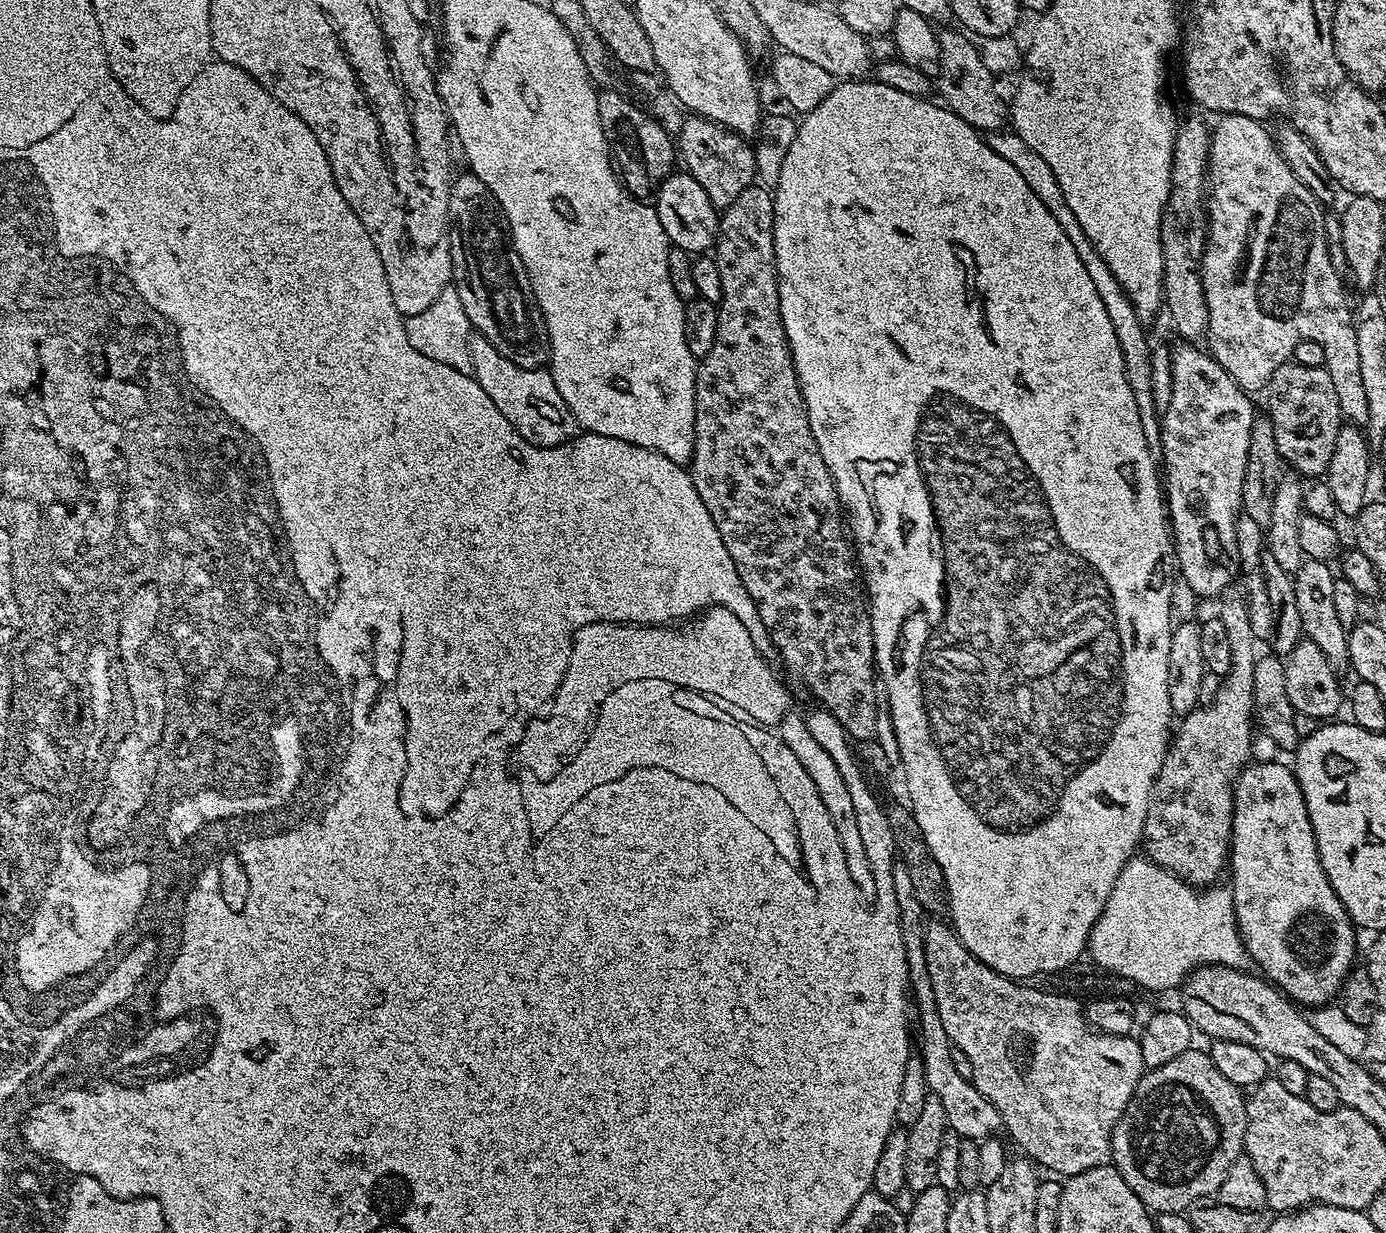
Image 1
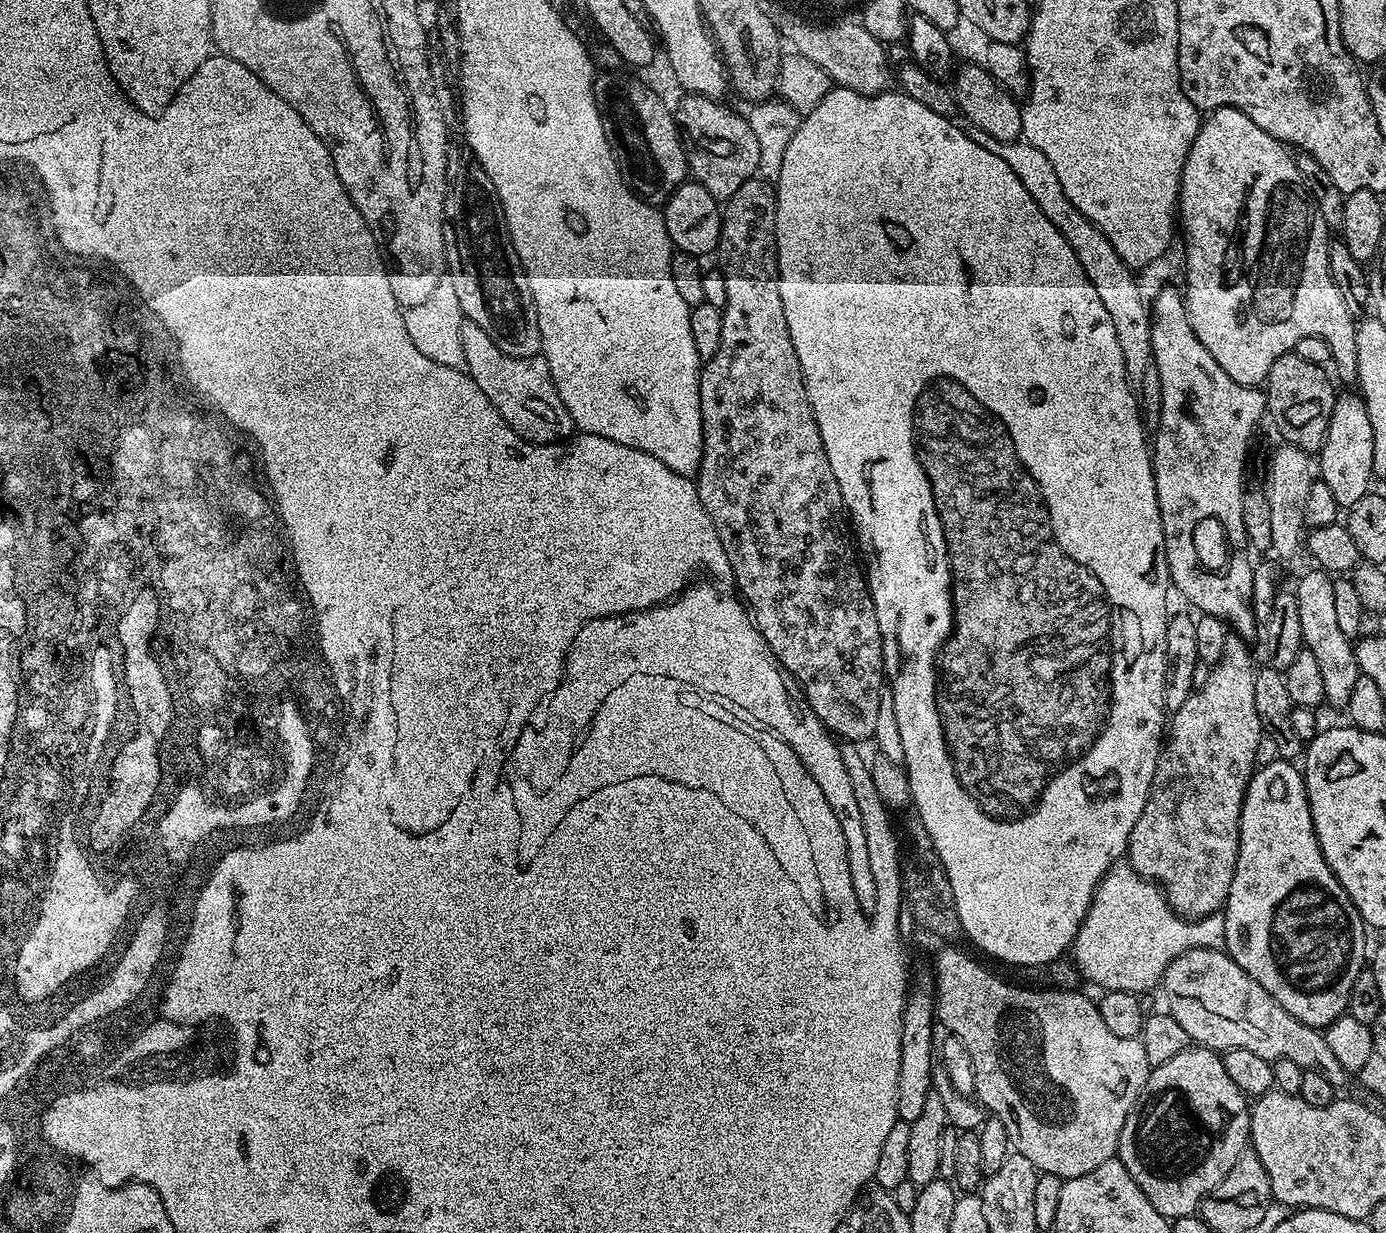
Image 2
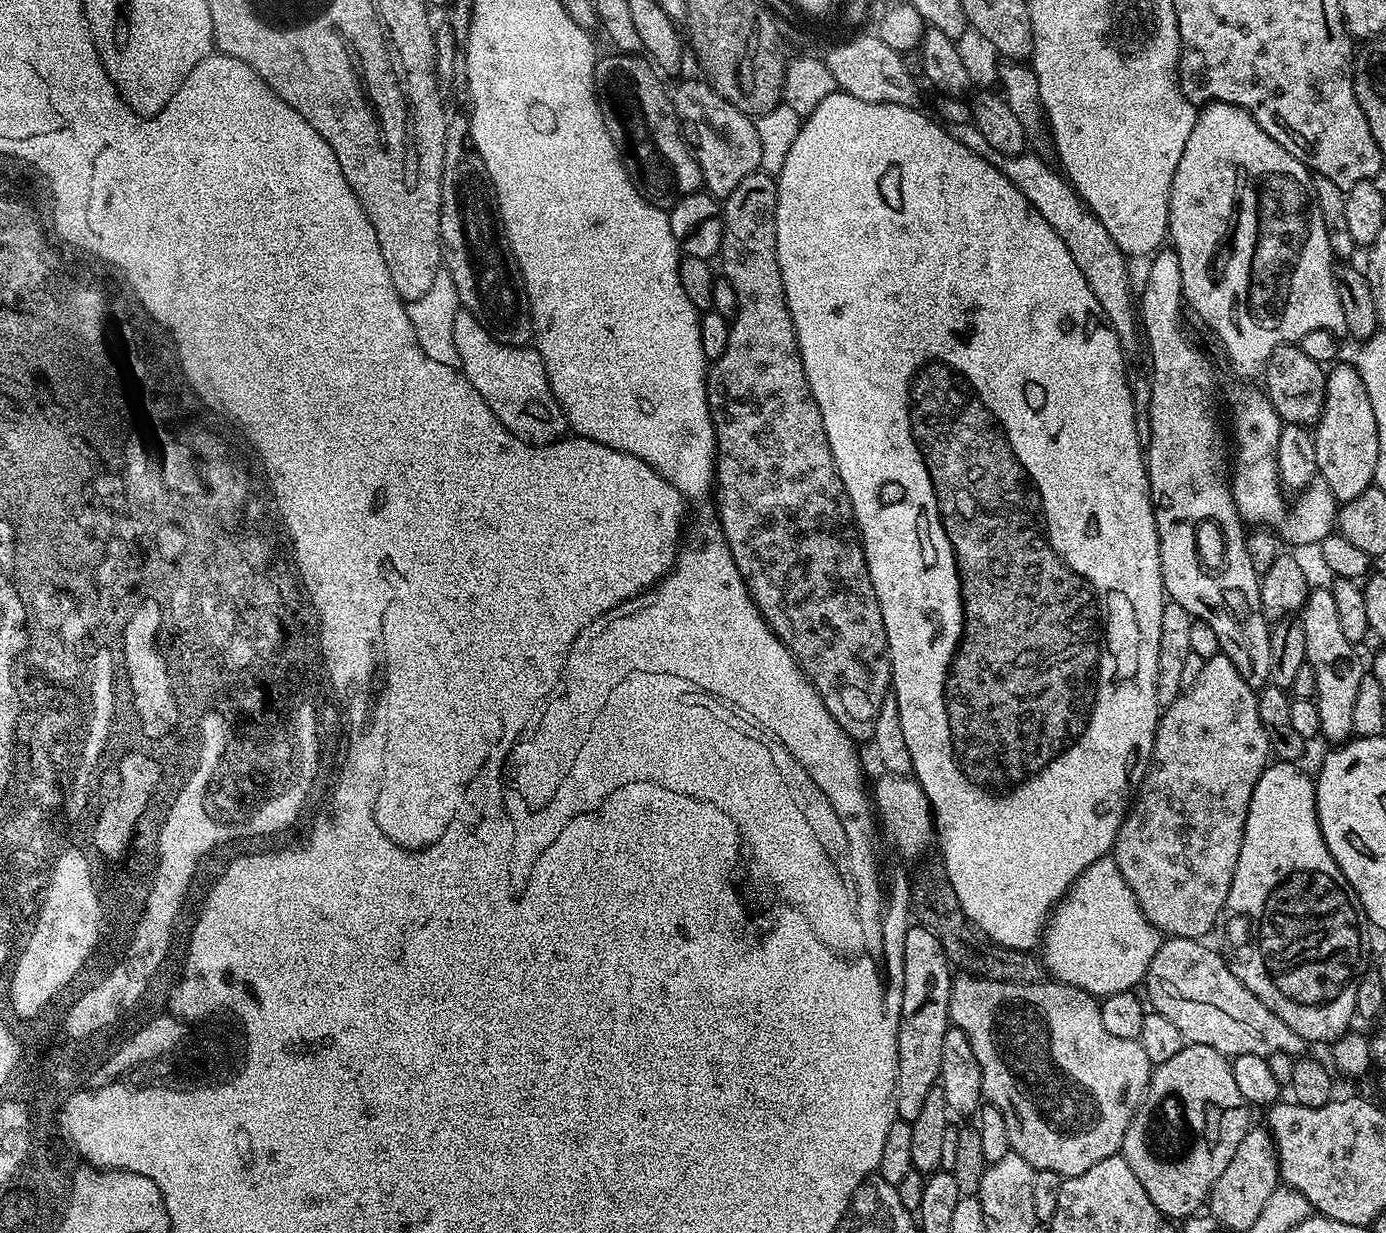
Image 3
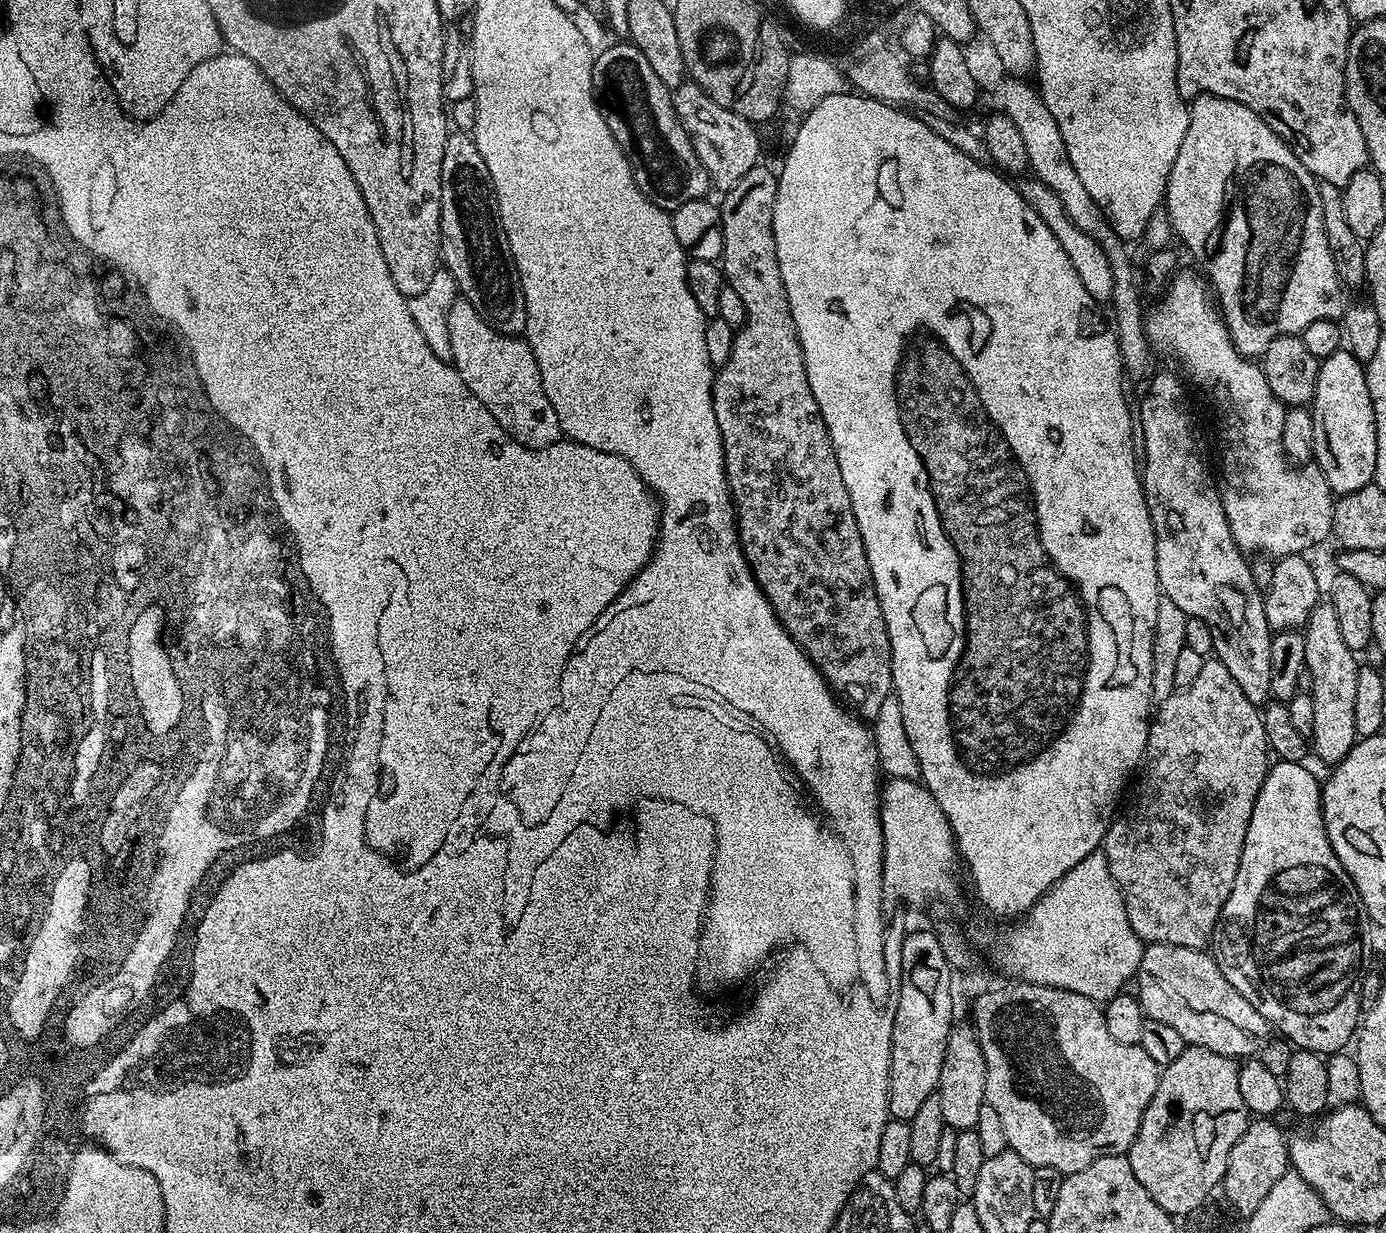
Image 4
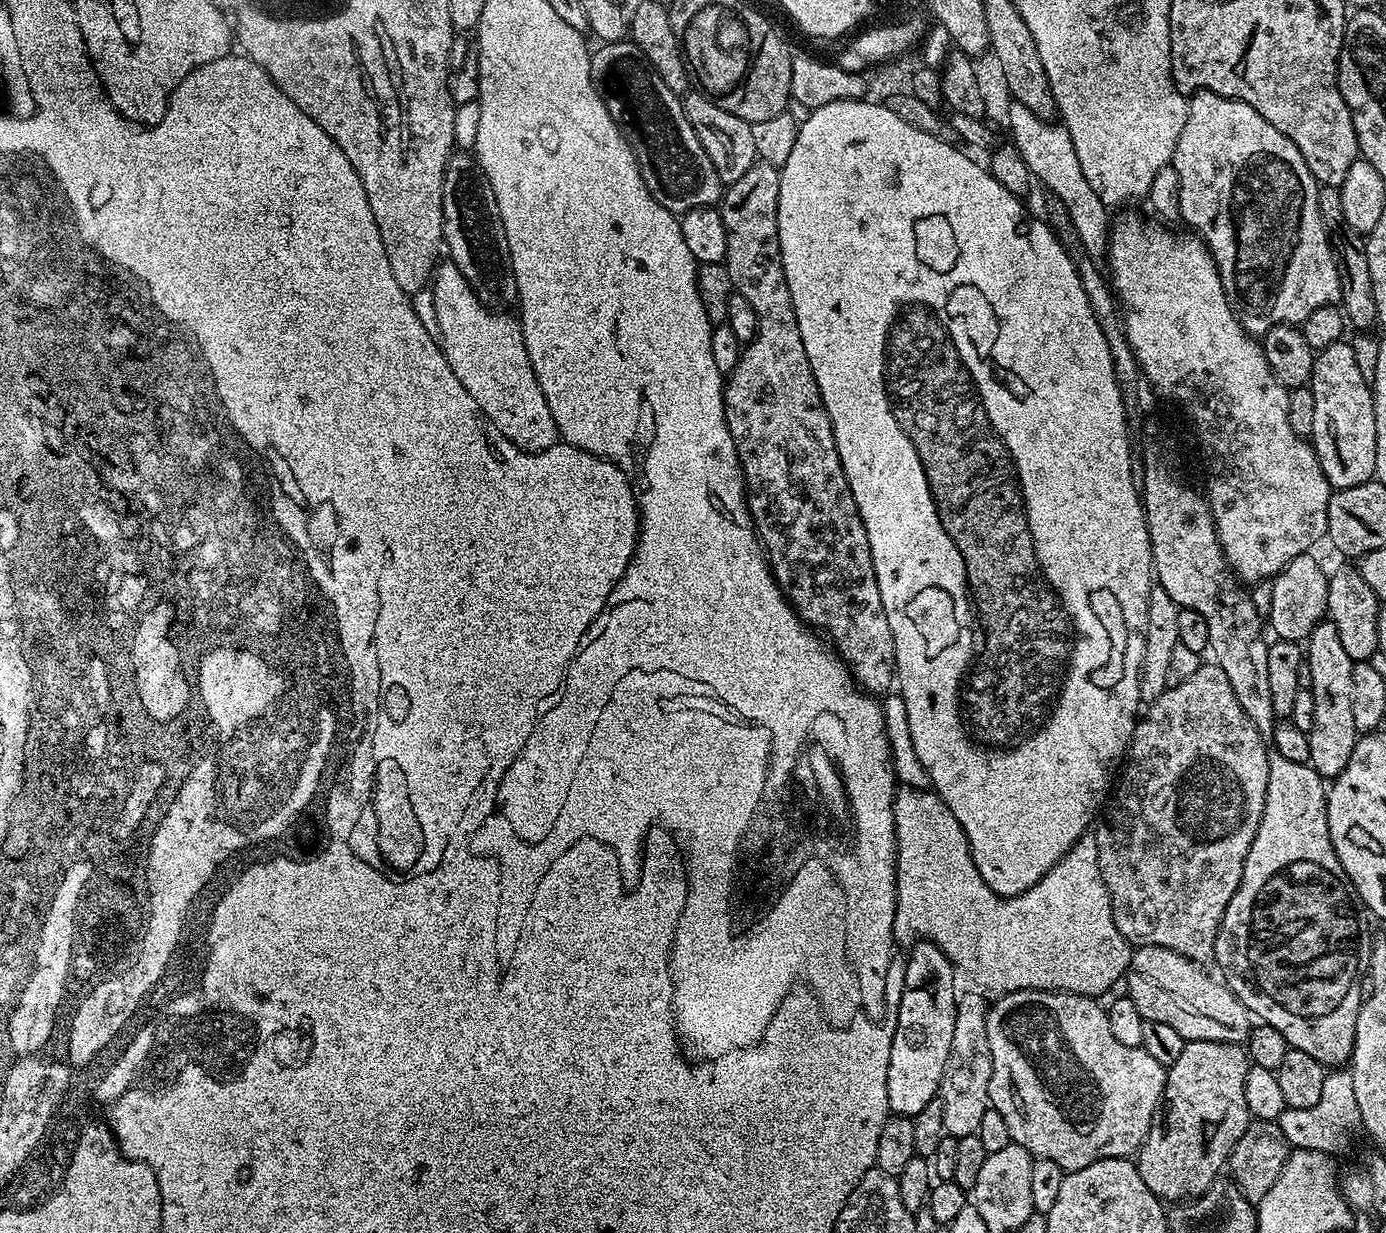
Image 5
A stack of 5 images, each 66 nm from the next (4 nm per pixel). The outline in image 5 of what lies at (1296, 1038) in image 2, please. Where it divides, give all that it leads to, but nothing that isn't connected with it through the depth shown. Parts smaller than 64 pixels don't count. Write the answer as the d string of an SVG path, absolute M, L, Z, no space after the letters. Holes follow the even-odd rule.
M1153 944L1139 945L1132 953L1126 973L1126 995L1138 1006L1138 1014L1148 1022L1166 1023L1181 1035L1185 1042L1201 1040L1202 1042L1220 1042L1222 1044L1243 1045L1254 1027L1254 1017L1237 996L1228 989L1223 979L1211 976L1203 963L1186 958L1166 946Z

